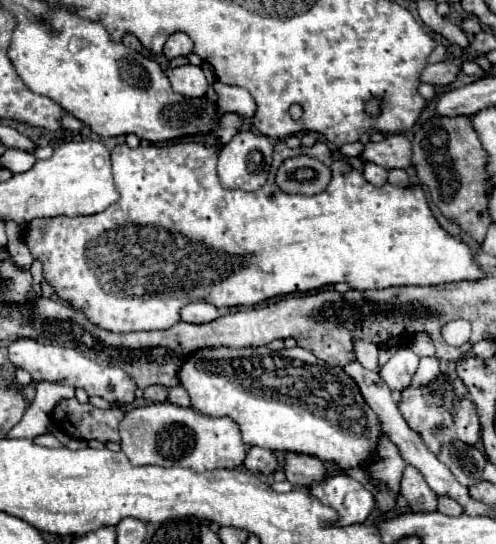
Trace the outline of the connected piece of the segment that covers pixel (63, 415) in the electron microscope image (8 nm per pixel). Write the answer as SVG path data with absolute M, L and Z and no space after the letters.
M63 399L53 415L51 421L63 433L77 437L77 439L97 439L97 441L119 441L119 421L121 421L121 407L111 407L109 411L97 409L91 403L81 405L77 399Z

